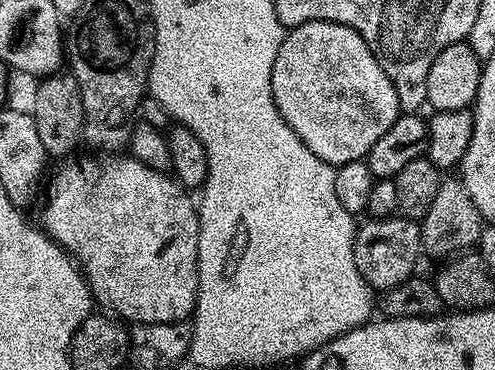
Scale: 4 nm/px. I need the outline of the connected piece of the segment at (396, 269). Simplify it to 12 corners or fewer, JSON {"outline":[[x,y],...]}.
{"outline":[[401,214],[359,223],[354,257],[375,290],[400,286],[423,255]]}

